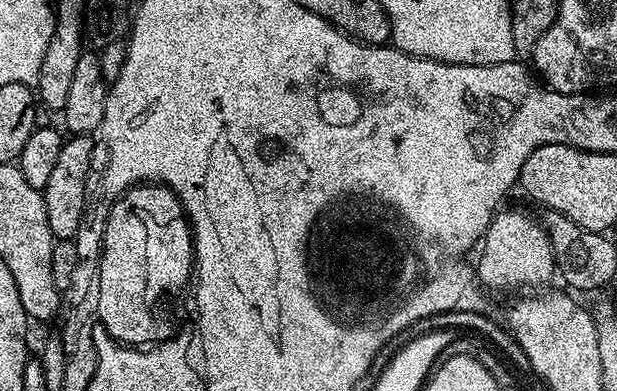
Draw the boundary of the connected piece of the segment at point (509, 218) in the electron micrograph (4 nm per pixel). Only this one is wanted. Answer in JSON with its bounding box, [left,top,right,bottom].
[475,209,555,290]

